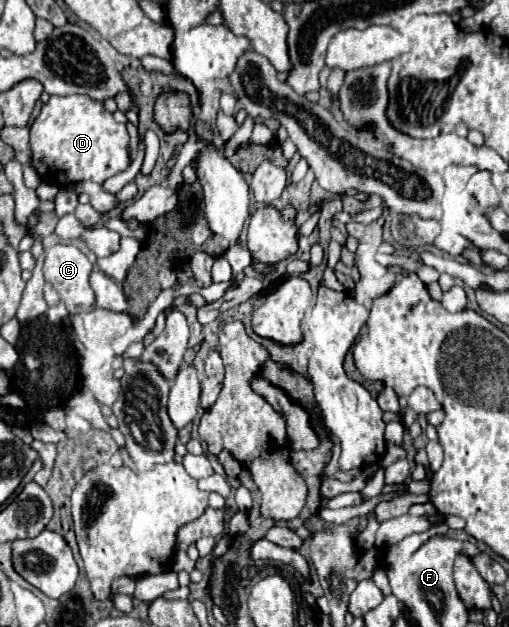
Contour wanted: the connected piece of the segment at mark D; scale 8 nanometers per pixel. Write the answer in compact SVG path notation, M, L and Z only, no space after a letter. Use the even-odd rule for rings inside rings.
M80 94L52 96L48 104L42 106L40 116L32 124L30 144L30 164L36 168L44 182L56 186L82 180L102 184L106 178L130 166L126 126L118 124L100 102Z

